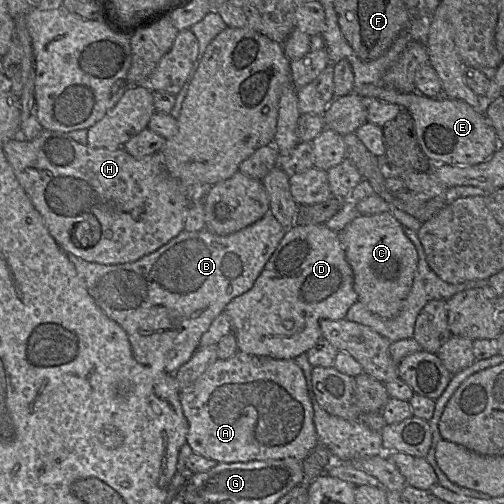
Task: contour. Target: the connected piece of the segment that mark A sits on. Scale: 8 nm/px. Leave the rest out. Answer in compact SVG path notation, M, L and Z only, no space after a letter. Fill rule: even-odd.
M240 351L226 360L217 358L191 386L181 390L180 402L188 422L186 441L192 452L217 463L285 458L303 461L318 444L306 380L294 360L256 356Z

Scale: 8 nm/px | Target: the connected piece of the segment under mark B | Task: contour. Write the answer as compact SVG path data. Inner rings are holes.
M267 213L263 218L250 226L226 236L219 236L203 229L198 232L188 232L183 230L176 237L171 239L167 244L160 247L137 261L124 264L100 264L96 262L85 261L72 253L66 253L69 260L73 263L79 277L83 280L89 295L95 304L113 321L118 323L127 333L135 360L150 368L163 371L167 374L174 375L177 370L185 364L199 347L202 335L208 330L212 321L224 311L226 305L235 297L238 297L252 288L256 279L261 274L268 260L283 239L286 229L271 214Z

